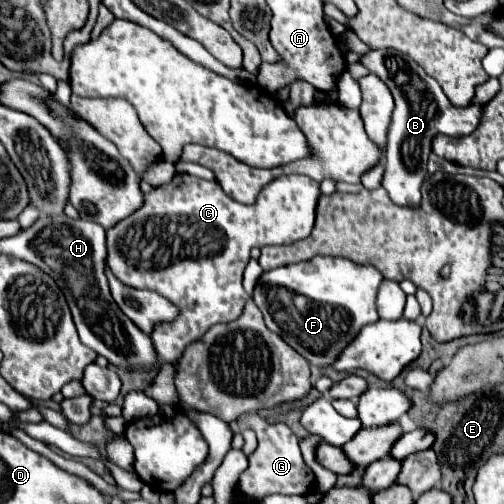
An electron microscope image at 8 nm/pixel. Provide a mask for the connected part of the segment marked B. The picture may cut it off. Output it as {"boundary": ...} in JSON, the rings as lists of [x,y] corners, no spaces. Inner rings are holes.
{"boundary":[[[372,50],[360,60],[372,74],[376,74],[390,88],[394,96],[392,124],[388,130],[388,144],[384,150],[386,170],[382,186],[388,190],[390,200],[398,206],[418,206],[420,204],[420,184],[426,178],[426,160],[432,150],[432,140],[438,134],[446,136],[466,136],[476,130],[482,118],[482,104],[472,104],[468,108],[454,108],[444,96],[440,84],[432,80],[414,60],[396,50]]]}

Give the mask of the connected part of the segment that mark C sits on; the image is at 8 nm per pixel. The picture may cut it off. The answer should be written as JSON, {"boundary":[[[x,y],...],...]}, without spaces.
{"boundary":[[[176,174],[168,184],[146,194],[144,206],[138,212],[108,230],[106,262],[114,276],[126,286],[154,290],[182,308],[178,324],[156,328],[152,334],[154,348],[162,362],[178,360],[184,344],[198,340],[210,326],[218,322],[232,322],[242,314],[246,300],[250,298],[242,288],[242,274],[250,260],[250,250],[254,246],[290,244],[310,236],[320,196],[320,182],[308,176],[280,176],[260,192],[252,206],[246,206],[228,198],[216,180],[208,182],[188,174]]]}

